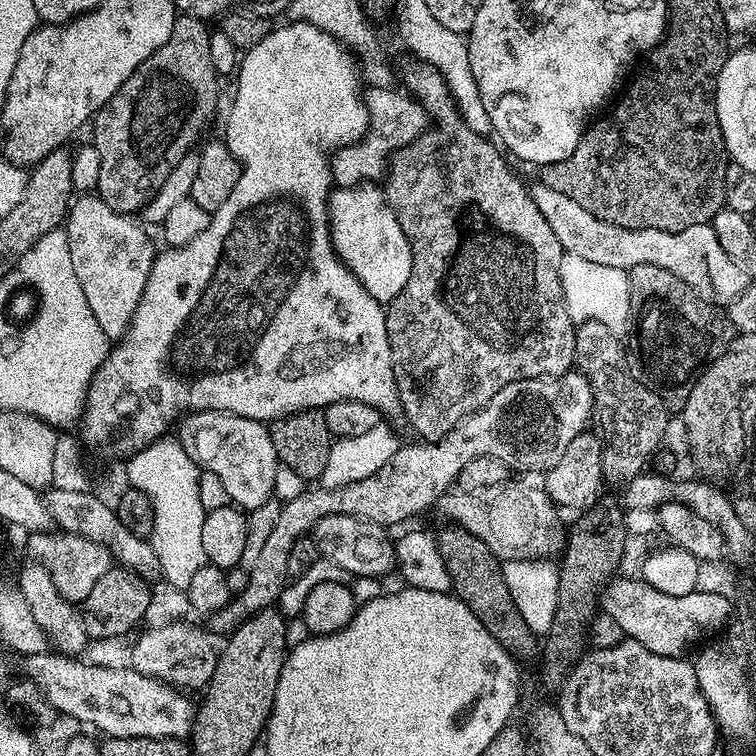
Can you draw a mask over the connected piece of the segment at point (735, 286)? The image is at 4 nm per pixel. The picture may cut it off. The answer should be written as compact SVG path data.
M537 183L535 187L538 210L543 212L546 222L550 222L550 230L558 234L558 242L564 247L565 253L586 258L586 262L598 262L598 266L614 266L625 270L642 265L659 266L686 282L701 300L719 308L726 308L752 282L723 250L711 223L674 232L630 230L594 218L590 210L582 210L578 202L560 196L558 190L550 190L550 186Z

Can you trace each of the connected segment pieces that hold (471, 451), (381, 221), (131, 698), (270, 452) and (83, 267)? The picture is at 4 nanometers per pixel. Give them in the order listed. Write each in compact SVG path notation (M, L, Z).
M579 370L561 371L551 378L541 378L538 380L519 380L510 382L486 402L478 411L471 412L466 419L458 422L454 430L450 430L441 440L435 442L415 442L397 447L394 458L382 466L370 478L362 478L358 482L350 482L341 488L326 488L323 486L309 487L305 492L299 494L298 498L285 503L278 514L278 522L274 522L274 530L270 533L270 538L266 538L266 546L262 546L262 554L248 568L248 581L246 590L241 596L235 597L225 608L219 612L211 613L211 631L231 633L237 624L241 624L248 616L254 615L258 610L273 607L279 601L284 587L290 583L288 574L288 563L290 562L290 546L294 542L305 539L315 529L316 523L322 518L333 516L335 512L350 514L354 518L366 518L375 524L393 526L400 524L403 520L408 520L411 516L416 516L426 508L430 509L437 505L439 498L446 495L456 484L458 474L466 462L474 458L489 456L498 458L513 473L523 474L526 472L548 473L552 467L561 461L562 454L565 453L570 442L574 441L579 432L585 431L589 426L588 416L593 415L592 407L592 387L588 384L586 377Z
M365 182L359 186L350 188L337 187L328 198L328 223L332 225L332 245L336 247L336 252L340 255L340 260L349 270L358 278L358 282L362 282L362 286L366 286L366 290L375 300L381 302L391 302L398 294L402 294L402 286L406 286L406 282L410 282L410 266L412 265L412 251L410 250L410 242L406 238L406 234L402 234L402 226L398 226L398 218L394 214L394 210L388 205L388 197L383 191L376 189L377 185L372 182Z
M49 650L23 657L23 675L37 684L46 701L61 717L73 716L108 738L184 738L196 721L197 705L187 691L150 678L131 666L107 668L104 664L83 664L70 654Z
M191 411L179 421L178 439L205 473L213 472L224 487L229 501L241 510L260 508L273 499L278 465L274 442L270 442L269 425L233 412Z
M96 194L81 195L69 207L66 217L74 274L78 274L82 294L86 294L94 318L98 318L98 326L102 326L104 335L112 342L128 331L128 324L142 298L142 290L146 290L152 263L158 255L158 248L148 237L149 229L132 220L135 219L131 215L106 206L106 202Z

